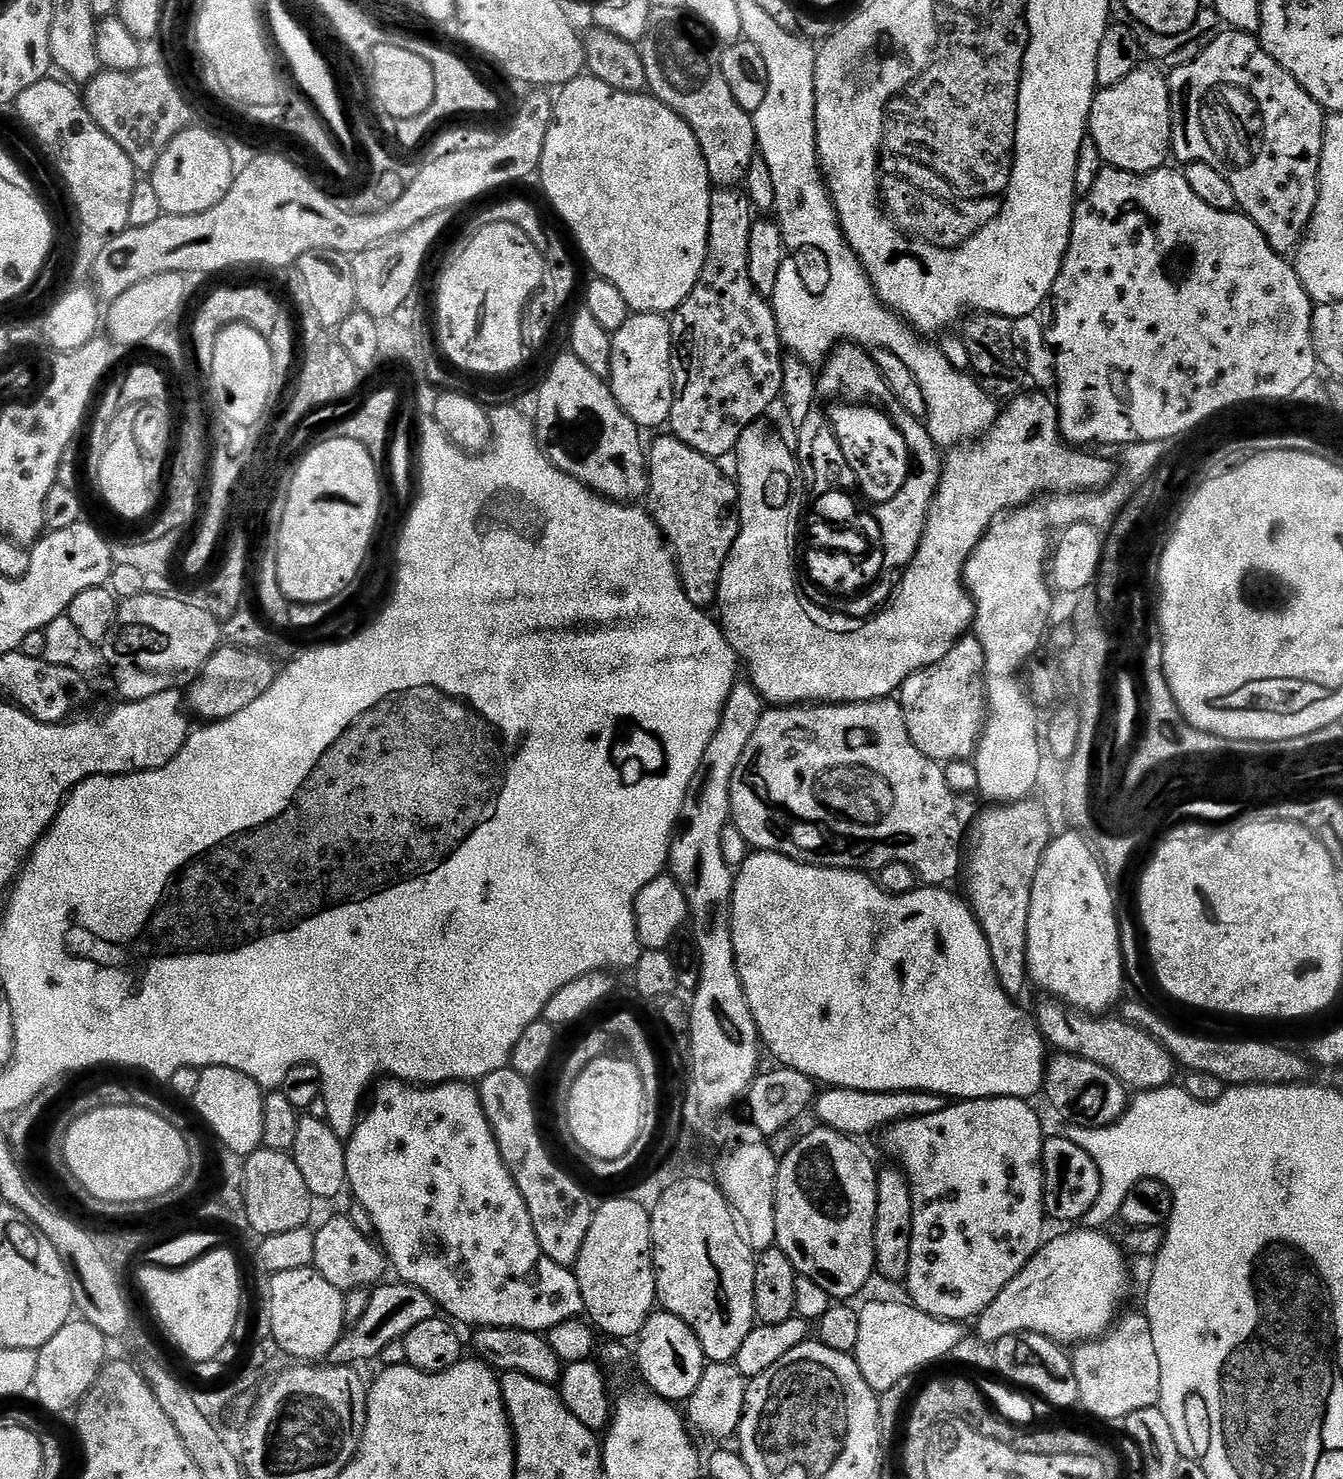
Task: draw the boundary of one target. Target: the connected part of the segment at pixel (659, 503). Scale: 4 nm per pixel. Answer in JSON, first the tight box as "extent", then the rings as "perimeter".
{"extent":[646,434,740,610],"perimeter":[[[665,434],[665,436],[658,437],[653,444],[650,444],[646,455],[648,458],[648,491],[646,493],[646,501],[648,500],[648,504],[646,503],[646,511],[648,515],[652,517],[652,521],[660,527],[660,532],[664,535],[667,547],[675,559],[680,581],[686,590],[686,598],[690,598],[690,602],[694,602],[694,606],[705,610],[711,609],[711,607],[716,604],[716,595],[718,594],[718,586],[722,578],[724,563],[740,533],[740,489],[735,479],[733,479],[729,473],[727,476],[727,474],[716,465],[719,463],[717,463],[713,457],[707,456],[706,454],[698,454],[698,450],[690,450],[690,446],[686,446],[686,442],[682,442],[674,435]]]}

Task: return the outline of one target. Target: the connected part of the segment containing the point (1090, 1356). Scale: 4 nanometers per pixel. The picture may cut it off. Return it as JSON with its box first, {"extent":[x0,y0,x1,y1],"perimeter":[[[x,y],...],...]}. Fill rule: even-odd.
{"extent":[1070,1311,1162,1422],"perimeter":[[[1143,1311],[1121,1315],[1099,1340],[1079,1345],[1070,1357],[1080,1391],[1079,1407],[1084,1407],[1090,1415],[1124,1422],[1135,1411],[1159,1405],[1162,1370],[1154,1350],[1152,1323]]]}

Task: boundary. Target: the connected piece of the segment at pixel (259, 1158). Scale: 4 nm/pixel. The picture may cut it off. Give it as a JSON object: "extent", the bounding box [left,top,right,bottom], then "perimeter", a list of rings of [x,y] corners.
{"extent":[245,1147,314,1237],"perimeter":[[[261,1147],[245,1159],[246,1198],[248,1228],[255,1231],[257,1237],[282,1233],[285,1230],[305,1227],[310,1221],[314,1198],[306,1188],[297,1164],[287,1152],[272,1151]]]}

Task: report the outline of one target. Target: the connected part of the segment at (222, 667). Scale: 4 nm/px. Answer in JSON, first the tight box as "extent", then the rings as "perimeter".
{"extent":[186,646,278,722],"perimeter":[[[229,646],[217,648],[187,689],[186,704],[191,715],[201,716],[204,722],[215,722],[238,714],[238,710],[246,710],[250,702],[258,702],[258,698],[270,690],[278,675],[277,665],[272,665],[266,656],[263,651]]]}

